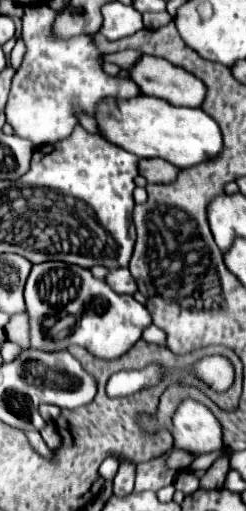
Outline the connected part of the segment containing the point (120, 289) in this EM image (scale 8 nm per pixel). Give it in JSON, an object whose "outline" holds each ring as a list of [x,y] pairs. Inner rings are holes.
{"outline":[[[115,268],[105,276],[105,282],[117,292],[117,294],[133,294],[137,292],[137,284],[127,268]]]}

